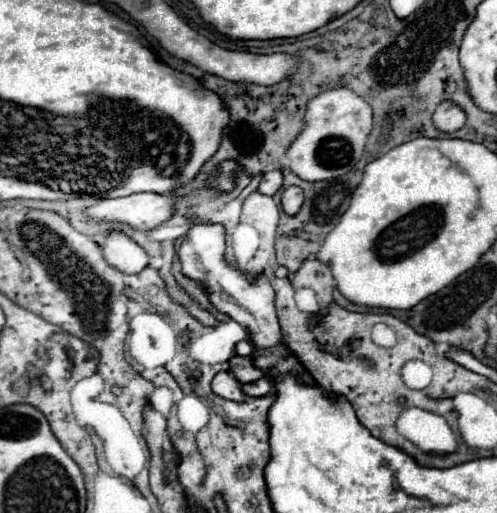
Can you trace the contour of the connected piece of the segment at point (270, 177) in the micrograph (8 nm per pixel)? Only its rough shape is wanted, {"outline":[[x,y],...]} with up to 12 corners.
{"outline":[[282,170],[266,172],[260,194],[274,196],[284,182]]}

